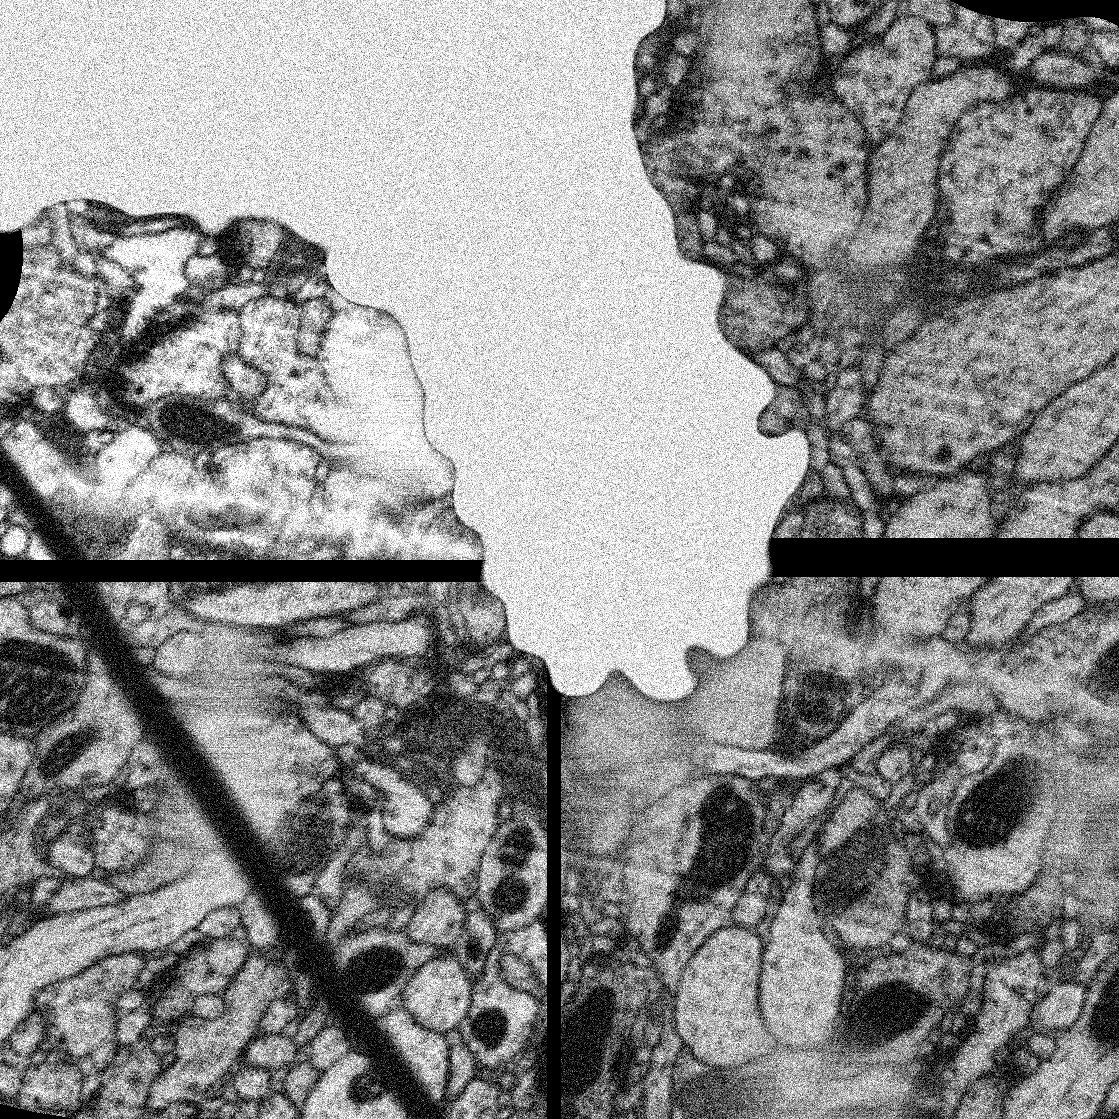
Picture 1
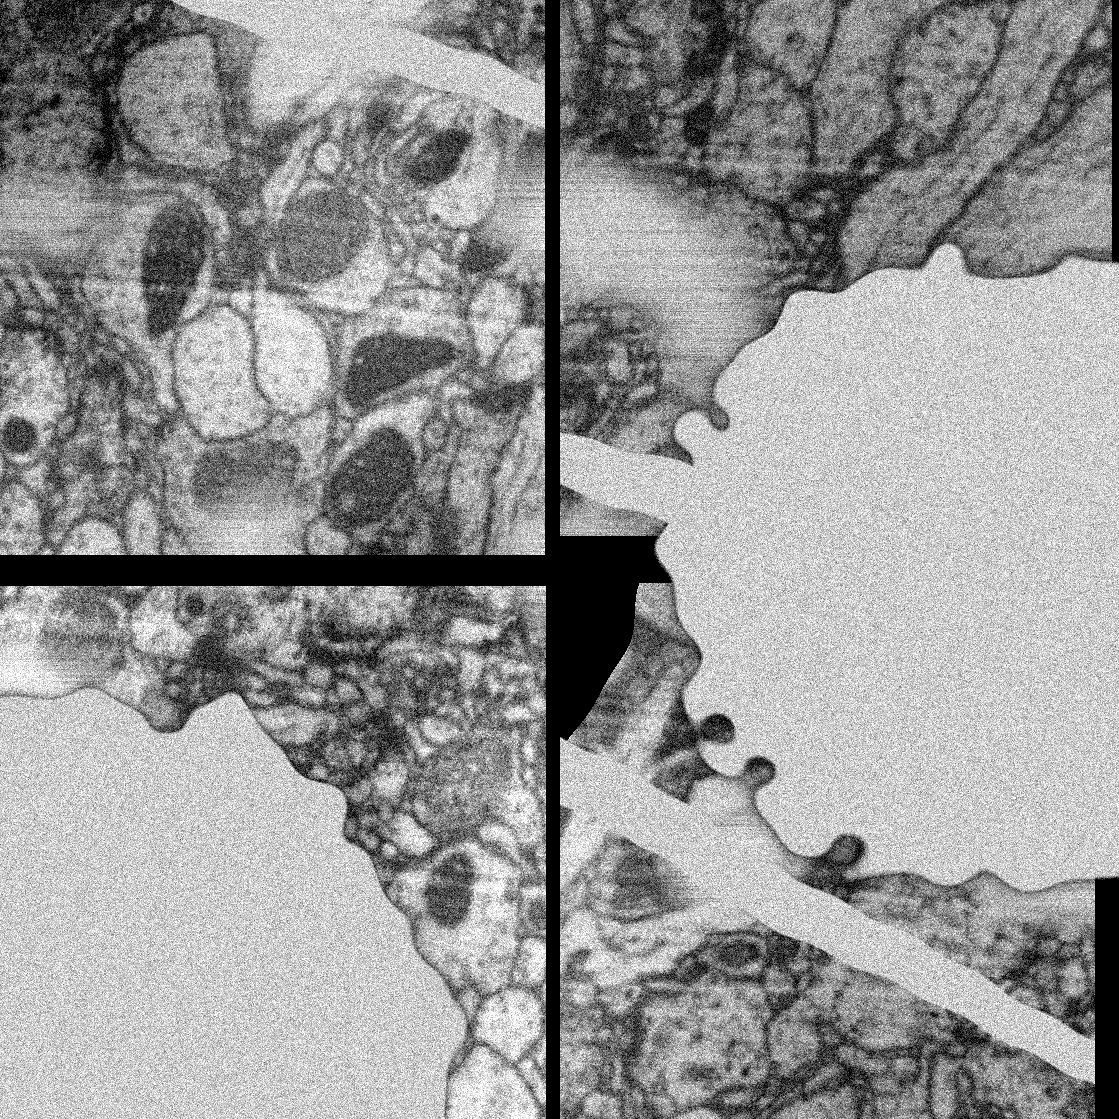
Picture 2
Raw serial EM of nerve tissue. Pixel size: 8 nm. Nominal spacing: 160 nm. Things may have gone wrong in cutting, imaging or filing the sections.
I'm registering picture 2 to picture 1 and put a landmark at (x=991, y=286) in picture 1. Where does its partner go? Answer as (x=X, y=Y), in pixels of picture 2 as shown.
(x=946, y=190)

